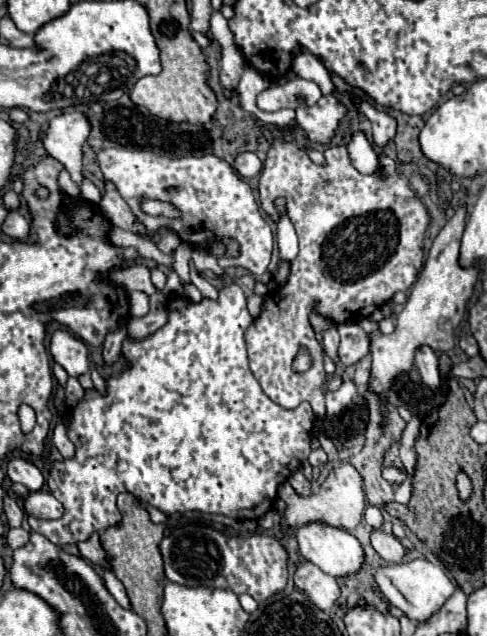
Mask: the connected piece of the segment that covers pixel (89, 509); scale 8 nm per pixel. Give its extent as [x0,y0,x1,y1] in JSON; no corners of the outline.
[29,284,313,546]

